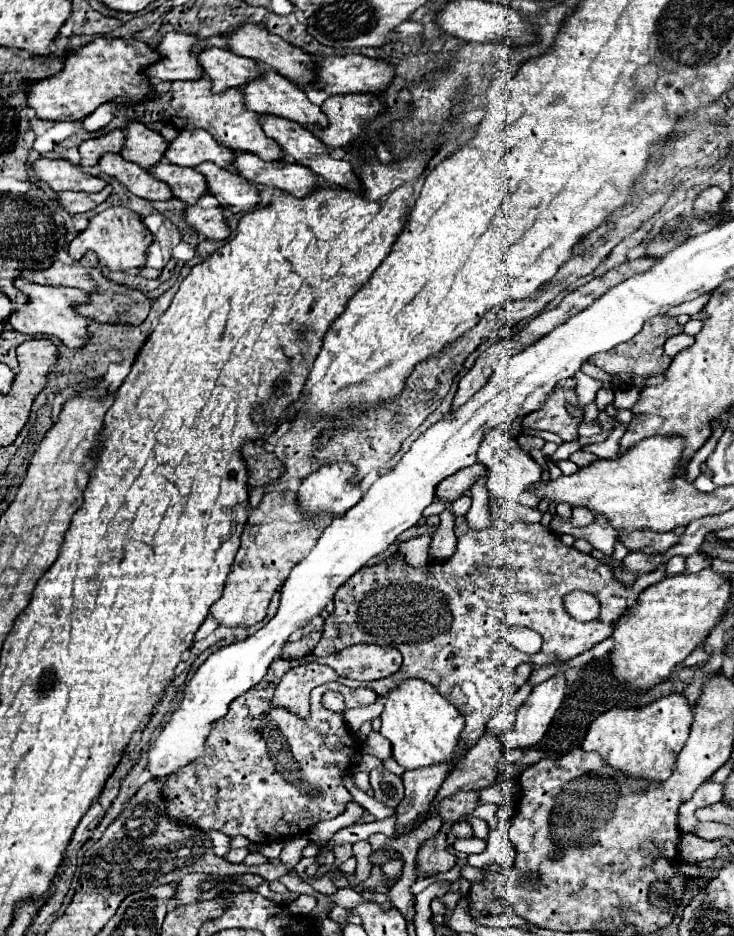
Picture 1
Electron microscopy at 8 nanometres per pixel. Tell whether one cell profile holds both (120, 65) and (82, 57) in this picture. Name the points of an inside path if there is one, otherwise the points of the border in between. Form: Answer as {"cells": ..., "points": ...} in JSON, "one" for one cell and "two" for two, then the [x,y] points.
{"cells":"one","points":[[108,66]]}

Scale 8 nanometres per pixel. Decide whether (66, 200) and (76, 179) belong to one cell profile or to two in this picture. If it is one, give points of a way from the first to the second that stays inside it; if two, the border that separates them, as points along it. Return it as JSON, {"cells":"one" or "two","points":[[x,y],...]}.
{"cells":"two","points":[[57,193],[61,191],[80,191],[85,193],[96,193],[101,192],[108,185]]}

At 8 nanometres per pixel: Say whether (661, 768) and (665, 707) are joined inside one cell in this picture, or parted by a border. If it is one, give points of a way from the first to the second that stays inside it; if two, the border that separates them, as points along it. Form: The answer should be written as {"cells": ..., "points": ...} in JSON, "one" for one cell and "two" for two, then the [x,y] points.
{"cells":"one","points":[[661,762],[652,746],[664,722]]}

